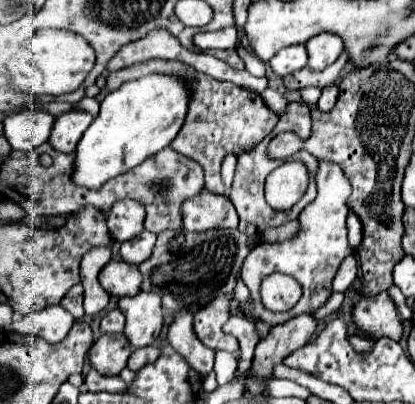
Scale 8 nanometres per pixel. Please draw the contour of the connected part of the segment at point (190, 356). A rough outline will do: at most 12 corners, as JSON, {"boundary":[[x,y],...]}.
{"boundary":[[190,312],[174,314],[168,342],[202,376],[214,350],[194,332]]}

